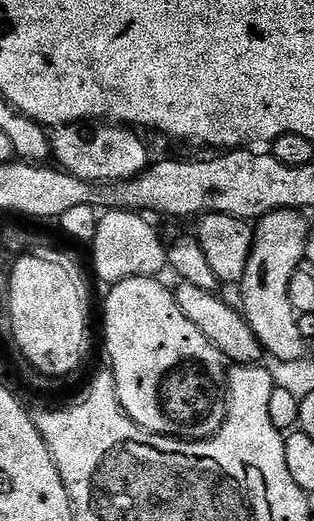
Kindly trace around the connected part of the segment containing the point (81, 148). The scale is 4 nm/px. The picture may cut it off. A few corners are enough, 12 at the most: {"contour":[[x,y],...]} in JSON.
{"contour":[[106,121],[51,135],[56,164],[92,185],[149,167],[134,130]]}

